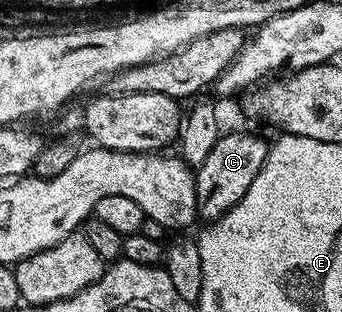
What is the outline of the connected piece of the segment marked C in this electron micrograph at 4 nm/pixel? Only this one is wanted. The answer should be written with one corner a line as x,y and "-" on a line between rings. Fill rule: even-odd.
231,131
220,134
213,149
195,171
195,192
197,193
197,216
204,224
215,222
227,212
230,207
237,205
241,197
253,185
253,177
265,165
268,140
259,135
250,135
247,131

